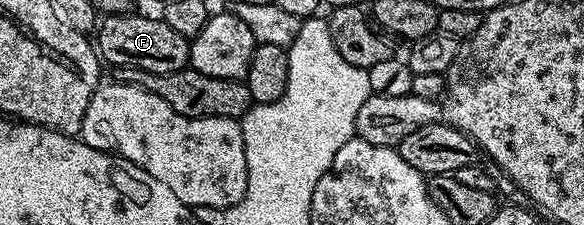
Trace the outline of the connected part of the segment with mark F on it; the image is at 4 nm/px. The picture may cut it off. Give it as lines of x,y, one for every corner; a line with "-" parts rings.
105,16
96,27
95,49
102,63
152,74
174,74
189,66
190,39
179,35
160,17

